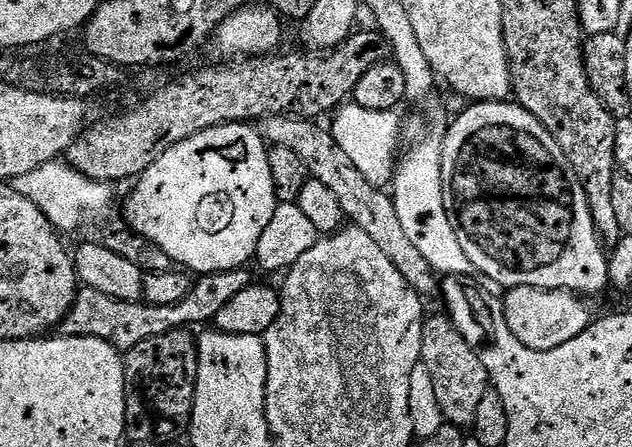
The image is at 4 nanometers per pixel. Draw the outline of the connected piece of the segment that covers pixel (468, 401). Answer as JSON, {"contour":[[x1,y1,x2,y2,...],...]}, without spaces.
{"contour":[[447,315,429,316,424,322,424,338,420,352,422,364,430,367,430,376,434,379,438,403,442,403,445,422,461,427,468,427,475,419,488,389,490,393,490,378,483,356,478,352,477,346,475,349,468,341,471,340,460,332,459,326]]}

